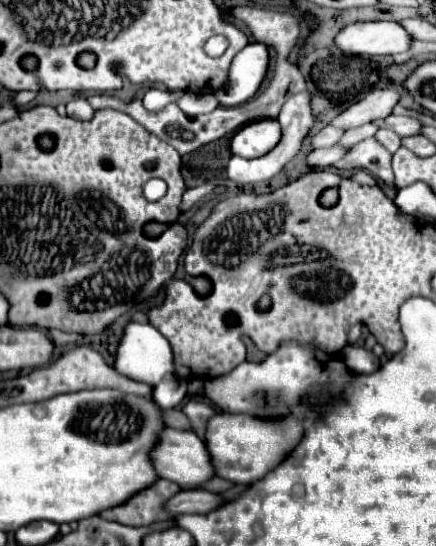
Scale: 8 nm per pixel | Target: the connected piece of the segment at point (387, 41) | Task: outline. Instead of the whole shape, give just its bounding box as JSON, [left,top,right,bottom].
[336,22,412,54]

